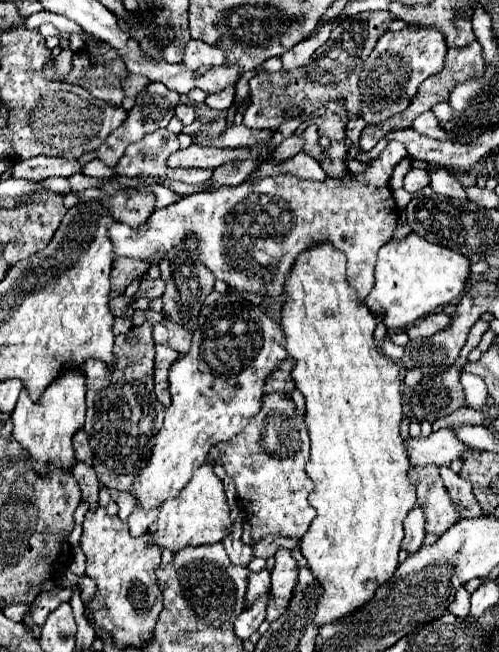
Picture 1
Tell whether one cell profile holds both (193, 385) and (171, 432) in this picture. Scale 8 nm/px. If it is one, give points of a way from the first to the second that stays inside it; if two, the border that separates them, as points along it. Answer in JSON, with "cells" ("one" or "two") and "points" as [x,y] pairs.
{"cells":"one","points":[[177,409]]}

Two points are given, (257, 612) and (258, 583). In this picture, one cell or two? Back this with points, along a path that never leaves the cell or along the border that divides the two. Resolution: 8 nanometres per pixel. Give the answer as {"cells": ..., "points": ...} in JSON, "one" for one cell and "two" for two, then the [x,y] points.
{"cells":"two","points":[[247,608],[251,607],[255,603],[255,600],[259,599],[259,596],[262,596],[270,591]]}

